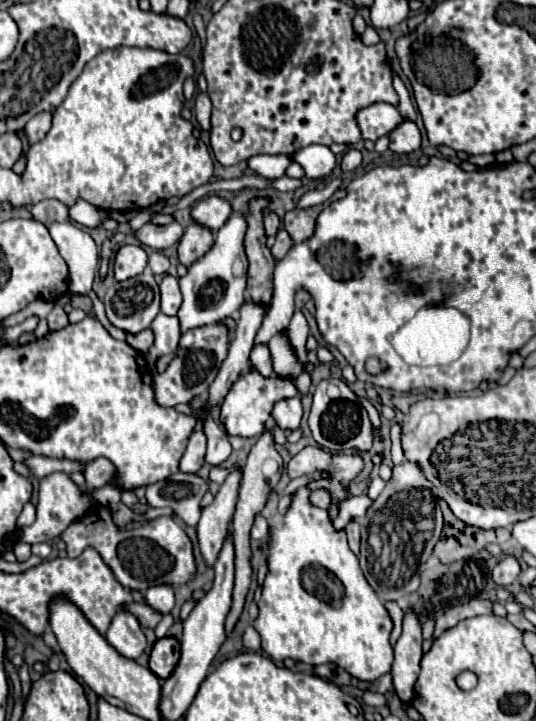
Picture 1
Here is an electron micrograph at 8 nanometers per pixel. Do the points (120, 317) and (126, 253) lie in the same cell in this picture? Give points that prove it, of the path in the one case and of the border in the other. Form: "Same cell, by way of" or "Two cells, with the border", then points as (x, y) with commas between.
Two cells, with the border (116, 282), (132, 279), (133, 277), (136, 277), (137, 275), (143, 273), (143, 271), (146, 268), (148, 268)

